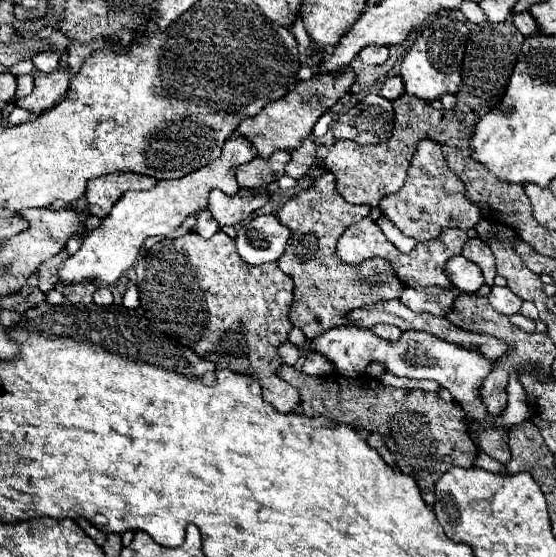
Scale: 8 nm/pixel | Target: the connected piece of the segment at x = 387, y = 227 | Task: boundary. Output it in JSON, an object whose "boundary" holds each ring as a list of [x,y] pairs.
{"boundary":[[[379,217],[379,221],[377,221],[377,225],[381,227],[381,231],[385,233],[385,237],[401,251],[401,253],[409,253],[415,245],[417,245],[417,241],[413,241],[413,239],[409,239],[409,237],[405,237],[389,219],[385,219],[385,217]]]}

